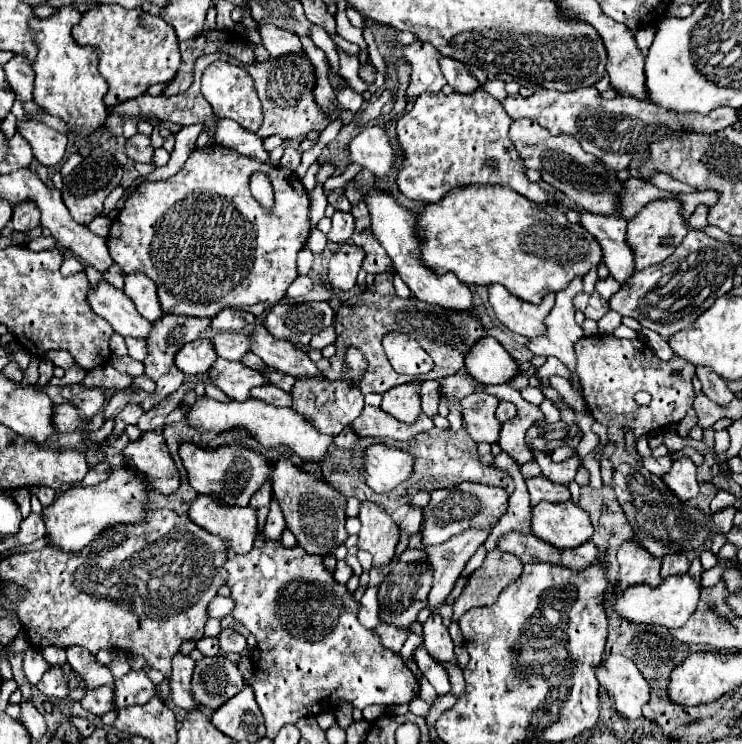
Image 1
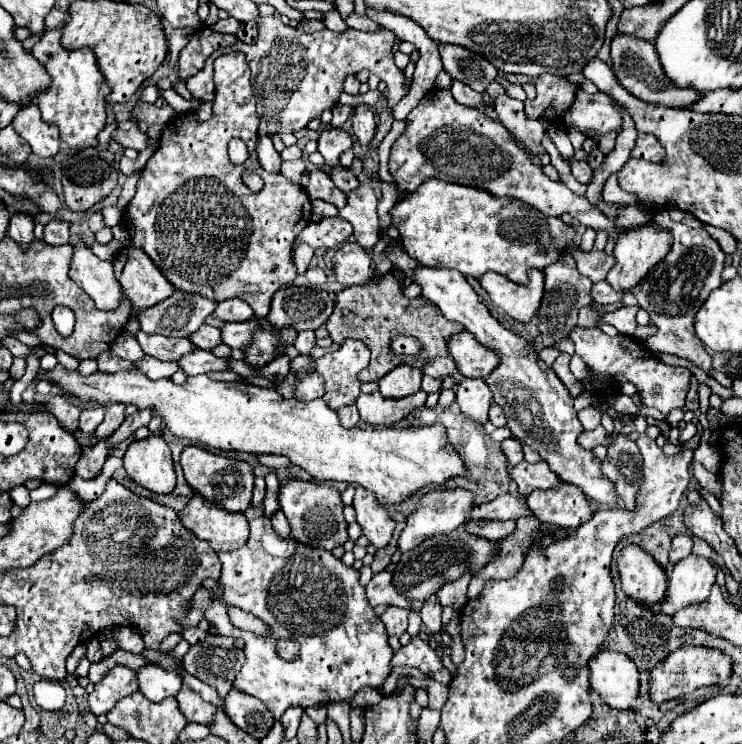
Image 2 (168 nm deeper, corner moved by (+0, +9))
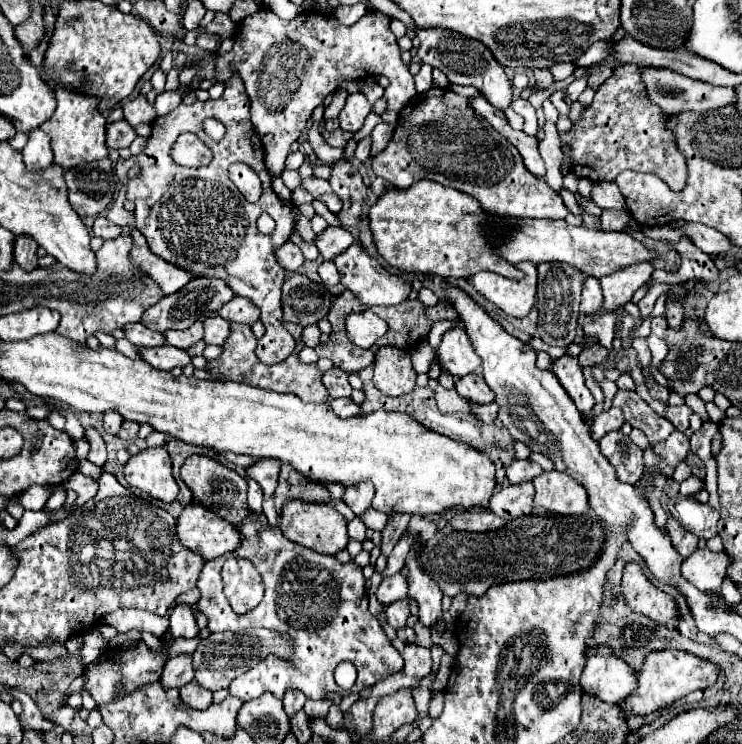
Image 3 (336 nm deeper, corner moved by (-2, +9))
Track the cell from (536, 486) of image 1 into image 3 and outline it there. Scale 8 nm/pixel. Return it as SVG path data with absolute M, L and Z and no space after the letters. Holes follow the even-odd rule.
M514 459L510 463L510 467L506 469L506 477L510 483L522 483L522 481L530 481L534 477L538 477L542 473L542 467L538 463L532 463L532 461L520 461L520 459Z

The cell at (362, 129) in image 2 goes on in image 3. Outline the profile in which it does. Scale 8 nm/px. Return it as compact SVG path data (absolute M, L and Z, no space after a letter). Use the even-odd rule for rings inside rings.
M362 93L348 95L346 103L338 115L340 127L344 131L360 131L360 127L364 125L364 119L368 117L370 111L372 111L372 105L368 103L368 99Z

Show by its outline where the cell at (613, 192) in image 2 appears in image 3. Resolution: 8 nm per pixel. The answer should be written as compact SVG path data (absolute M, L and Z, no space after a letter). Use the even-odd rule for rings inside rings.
M604 209L602 217L600 217L600 223L602 223L602 230L604 231L621 231L628 225L630 221L630 215L620 215L618 211L610 211L610 209Z

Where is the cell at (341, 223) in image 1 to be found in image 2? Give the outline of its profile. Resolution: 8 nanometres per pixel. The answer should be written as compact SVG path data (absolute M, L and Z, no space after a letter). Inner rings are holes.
M324 217L320 223L308 223L308 227L300 233L300 241L310 247L330 249L348 241L352 235L352 225L342 217Z

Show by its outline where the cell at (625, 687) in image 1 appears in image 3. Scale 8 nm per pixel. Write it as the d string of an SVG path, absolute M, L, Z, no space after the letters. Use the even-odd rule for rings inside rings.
M598 647L586 651L586 667L580 675L580 685L588 695L598 697L604 703L622 703L630 691L634 691L636 673L622 663L622 659L598 655Z

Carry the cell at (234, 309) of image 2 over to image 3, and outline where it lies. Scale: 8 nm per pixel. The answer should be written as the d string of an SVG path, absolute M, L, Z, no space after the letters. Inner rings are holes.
M234 297L230 303L226 303L218 309L218 315L226 321L236 321L236 323L244 323L244 325L252 325L254 321L260 319L258 307L246 297Z

